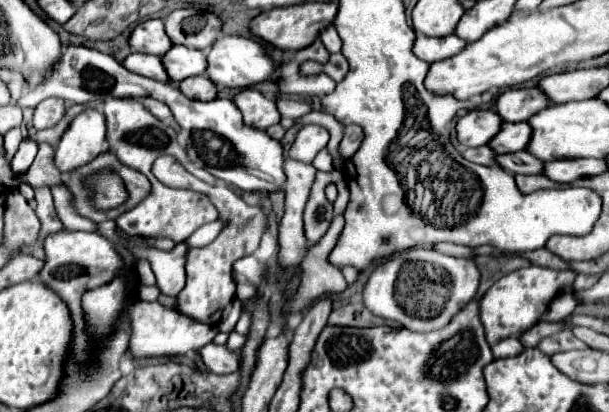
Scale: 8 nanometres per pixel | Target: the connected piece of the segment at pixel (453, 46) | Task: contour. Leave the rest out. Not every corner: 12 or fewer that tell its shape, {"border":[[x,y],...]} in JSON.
{"border":[[417,34],[413,54],[429,64],[465,48],[455,34],[429,38]]}

